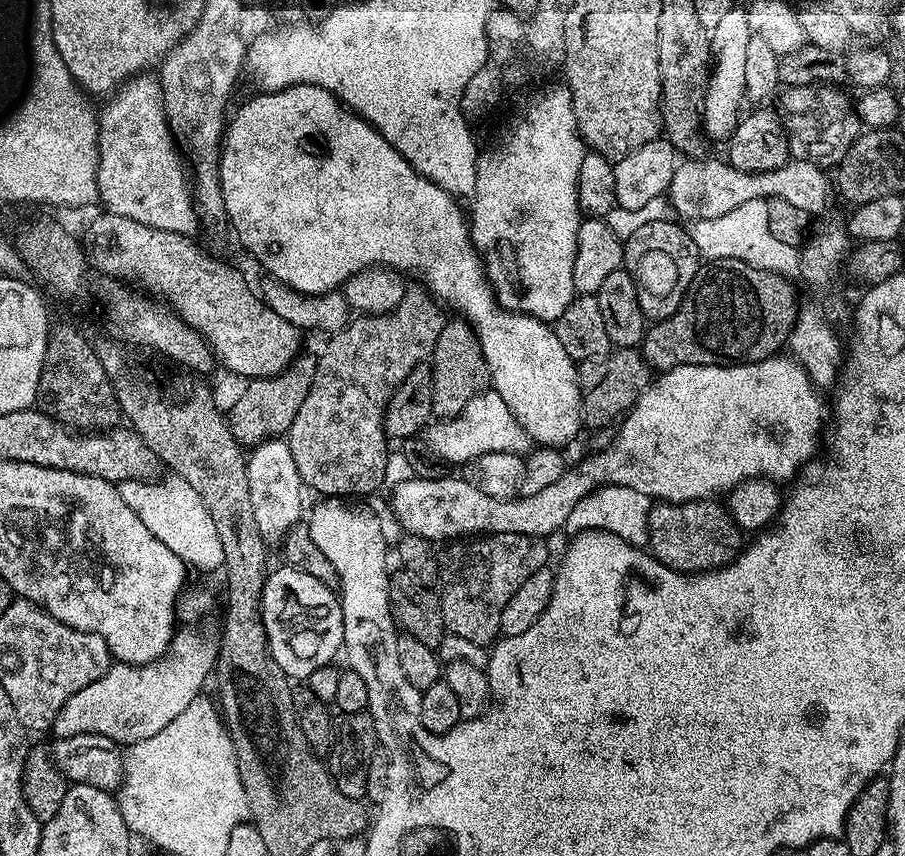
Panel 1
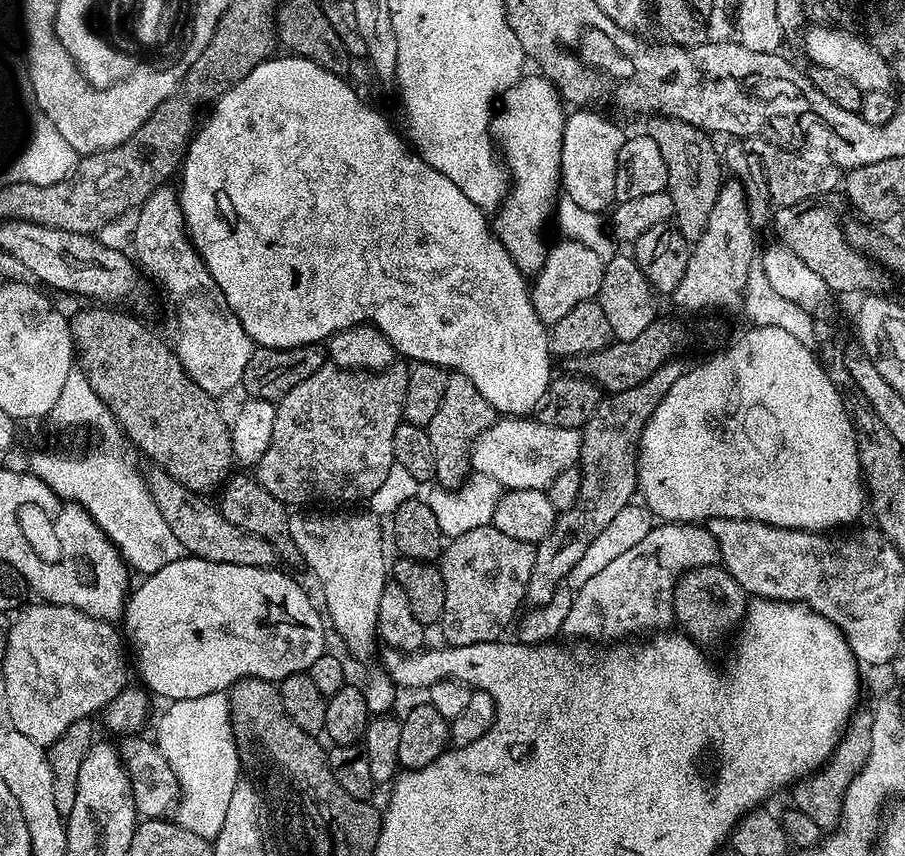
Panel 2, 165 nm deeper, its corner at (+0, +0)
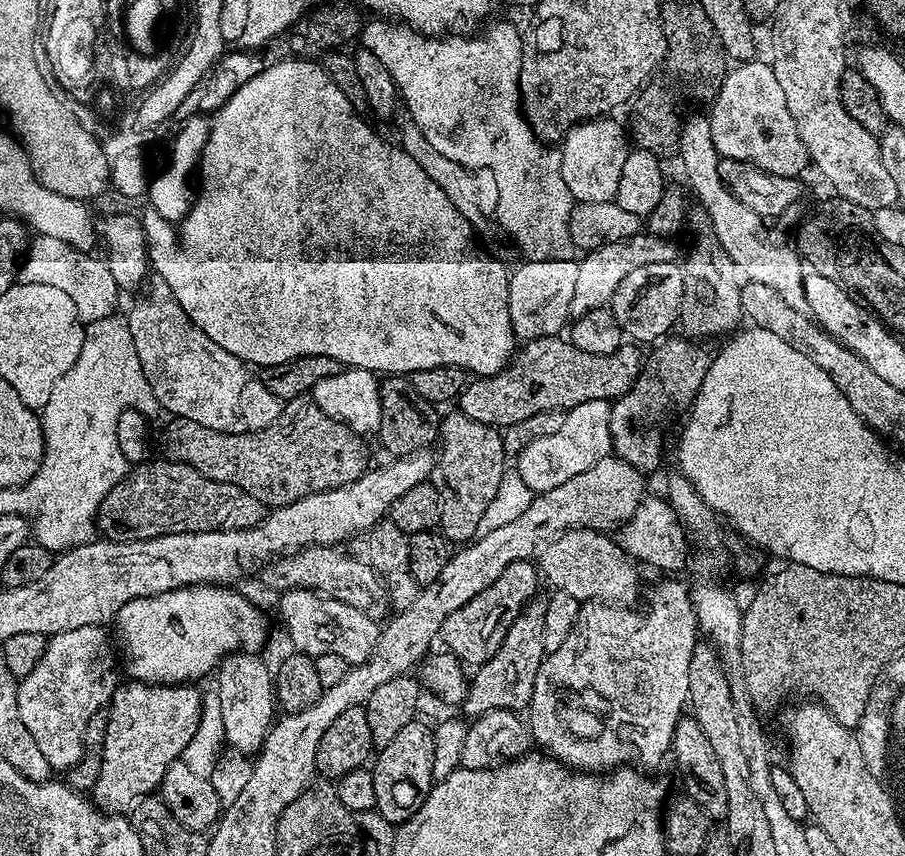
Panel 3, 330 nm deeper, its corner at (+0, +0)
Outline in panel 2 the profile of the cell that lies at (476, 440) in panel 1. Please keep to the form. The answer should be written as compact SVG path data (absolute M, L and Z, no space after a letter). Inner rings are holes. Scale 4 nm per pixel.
M500 418L472 443L470 464L479 475L494 478L501 489L547 490L564 470L577 467L580 438L574 428L539 424L534 418Z

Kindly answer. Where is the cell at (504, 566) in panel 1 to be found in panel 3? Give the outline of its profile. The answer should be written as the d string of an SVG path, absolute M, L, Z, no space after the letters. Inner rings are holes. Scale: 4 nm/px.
M519 560L506 566L482 594L470 598L466 606L454 610L446 622L442 622L439 643L447 651L453 652L465 665L479 666L485 664L502 646L502 638L506 638L506 630L514 622L514 618L520 616L520 611L528 604L528 601L537 595L536 587L542 584L542 576L537 565L532 560Z

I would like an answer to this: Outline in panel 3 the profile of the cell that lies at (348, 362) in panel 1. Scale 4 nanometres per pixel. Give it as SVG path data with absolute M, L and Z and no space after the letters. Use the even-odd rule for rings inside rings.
M311 395L299 396L293 400L287 401L282 410L282 414L278 414L278 418L274 418L274 422L270 422L270 426L265 428L257 428L255 430L245 430L242 432L219 432L213 428L206 426L198 426L198 422L190 422L181 416L169 419L168 429L164 432L164 452L163 455L176 464L190 465L192 469L198 470L204 477L210 478L216 482L226 482L227 485L236 485L239 489L245 490L246 493L254 495L266 508L281 508L289 505L301 498L309 497L310 494L322 493L326 490L337 489L338 486L349 485L350 482L356 481L364 475L369 469L368 464L368 448L365 437L359 436L356 432L351 432L348 427L341 424L339 420L330 418L326 414L322 414L322 410L318 406L318 402L312 400Z

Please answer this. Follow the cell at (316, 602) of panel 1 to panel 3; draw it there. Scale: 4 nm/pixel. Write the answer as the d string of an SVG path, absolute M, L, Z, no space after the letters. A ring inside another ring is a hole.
M192 584L188 588L175 588L169 592L163 592L157 596L143 596L142 598L134 598L130 602L126 602L126 606L122 606L122 610L118 610L114 621L116 632L120 635L120 644L124 647L124 656L122 652L122 664L128 667L129 677L132 680L142 680L146 684L187 684L189 682L200 682L203 676L211 677L214 670L219 669L220 661L226 656L231 656L239 651L249 654L259 653L260 647L264 644L264 639L268 636L268 624L264 621L264 616L243 596L240 592L235 592L235 587L225 586L223 584Z

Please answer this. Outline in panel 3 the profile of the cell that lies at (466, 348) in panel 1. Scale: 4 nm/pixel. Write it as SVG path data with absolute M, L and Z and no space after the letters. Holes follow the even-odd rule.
M453 410L449 416L445 415L440 421L440 435L438 449L440 456L435 457L432 466L430 483L438 490L438 498L442 502L439 531L449 542L468 542L476 536L478 522L482 522L482 514L486 514L486 506L496 500L498 490L504 482L506 453L504 451L504 437L497 429L489 424L479 424L469 418L464 412Z

